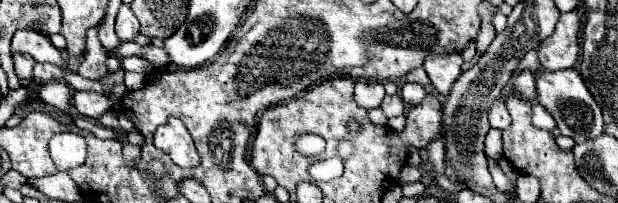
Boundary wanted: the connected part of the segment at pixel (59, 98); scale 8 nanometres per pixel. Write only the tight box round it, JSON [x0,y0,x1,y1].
[38,83,70,111]

